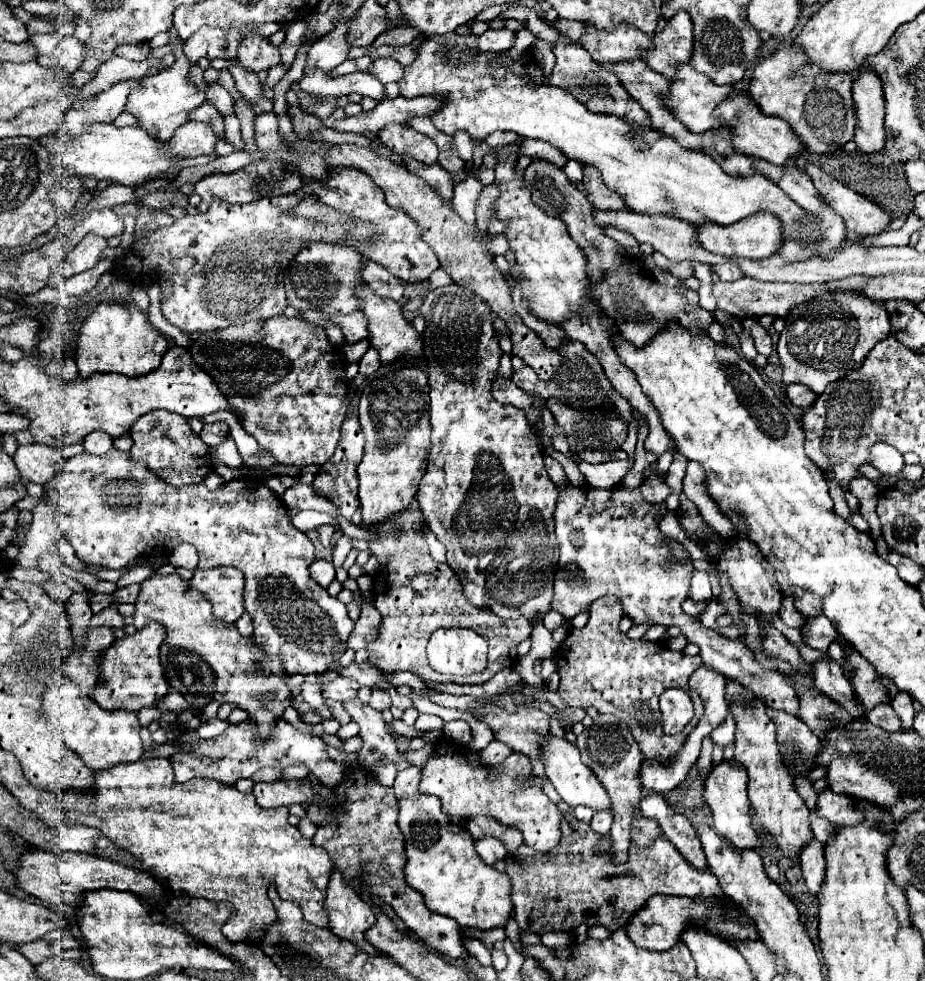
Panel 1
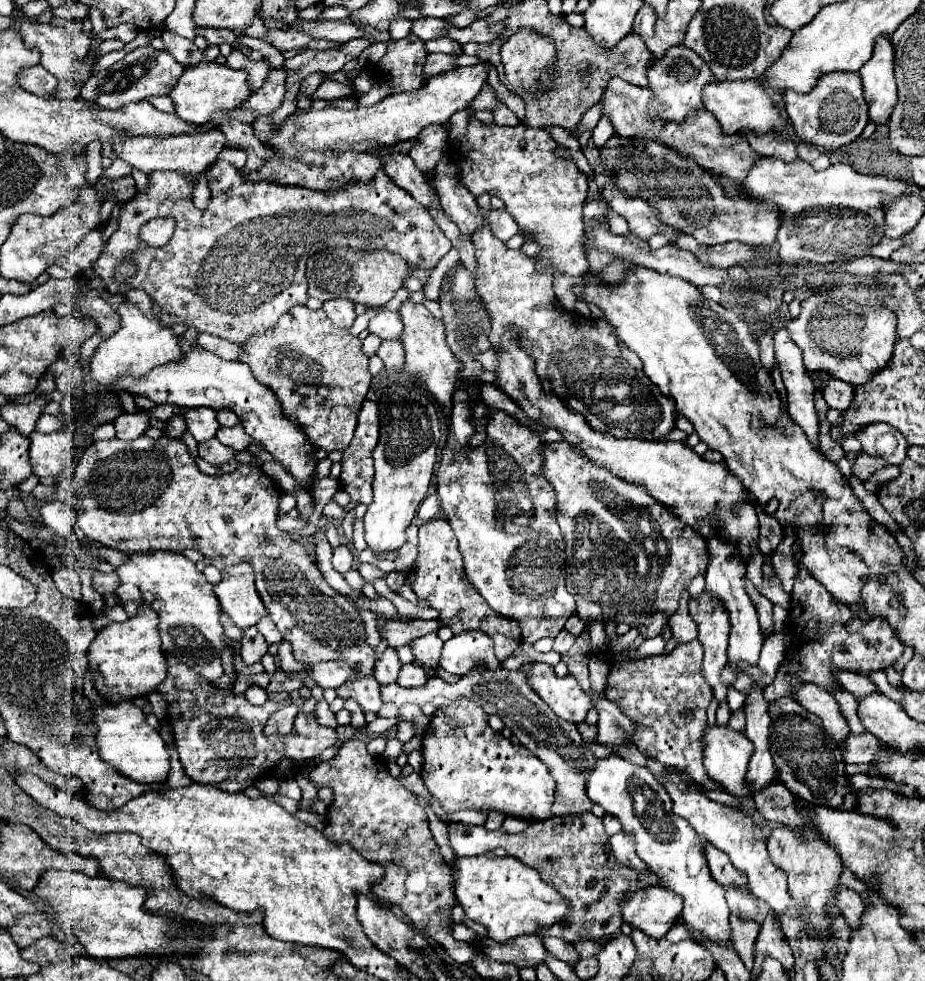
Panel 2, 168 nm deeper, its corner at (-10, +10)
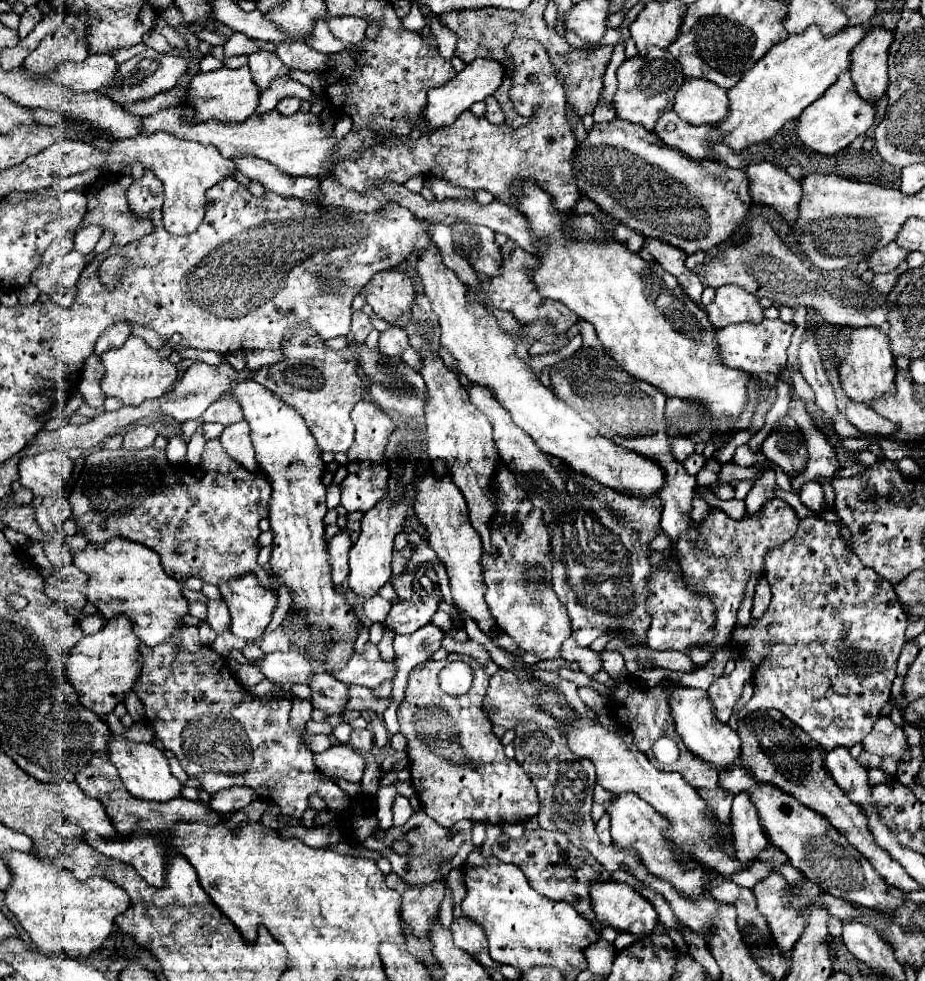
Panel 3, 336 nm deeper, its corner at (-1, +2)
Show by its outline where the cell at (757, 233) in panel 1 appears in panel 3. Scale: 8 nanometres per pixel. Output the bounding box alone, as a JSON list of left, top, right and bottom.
[572,118,752,254]

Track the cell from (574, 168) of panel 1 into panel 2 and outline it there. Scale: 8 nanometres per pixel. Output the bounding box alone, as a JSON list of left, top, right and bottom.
[591,118,615,148]

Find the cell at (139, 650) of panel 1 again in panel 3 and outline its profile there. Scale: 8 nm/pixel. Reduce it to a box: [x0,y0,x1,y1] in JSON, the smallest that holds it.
[66,618,142,716]

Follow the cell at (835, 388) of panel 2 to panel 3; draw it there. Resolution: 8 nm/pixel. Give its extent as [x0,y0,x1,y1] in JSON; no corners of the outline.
[846,402,898,436]

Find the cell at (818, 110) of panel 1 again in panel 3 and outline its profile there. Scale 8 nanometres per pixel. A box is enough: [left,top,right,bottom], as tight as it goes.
[798,70,874,154]

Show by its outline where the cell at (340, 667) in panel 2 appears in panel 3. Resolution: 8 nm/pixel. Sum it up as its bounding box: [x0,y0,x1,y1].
[256,650,314,684]

